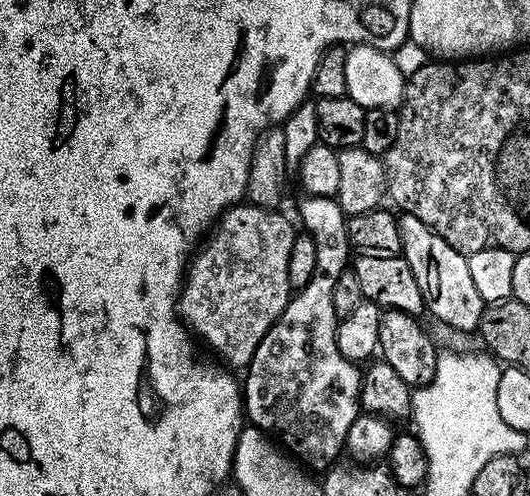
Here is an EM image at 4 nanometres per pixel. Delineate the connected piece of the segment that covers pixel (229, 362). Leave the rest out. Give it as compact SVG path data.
M238 203L221 214L215 225L215 232L204 238L205 249L198 248L192 254L181 286L179 316L198 338L201 336L222 357L220 360L226 366L248 366L251 355L255 355L255 347L259 347L263 335L267 335L269 328L288 307L291 290L287 279L287 259L291 259L291 243L294 236L295 225L293 229L292 223L281 211Z

